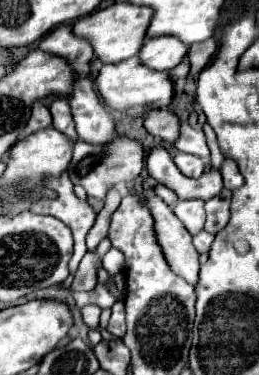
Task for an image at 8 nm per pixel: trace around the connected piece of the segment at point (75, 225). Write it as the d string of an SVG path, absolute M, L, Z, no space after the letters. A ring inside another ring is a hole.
M62 173L60 177L52 177L48 181L48 187L56 189L56 199L40 199L32 205L34 213L40 215L52 215L66 223L74 235L74 255L70 259L70 275L76 273L80 259L86 253L86 233L92 229L96 221L96 211L88 201L82 201L72 191L72 181L68 179L68 173Z

